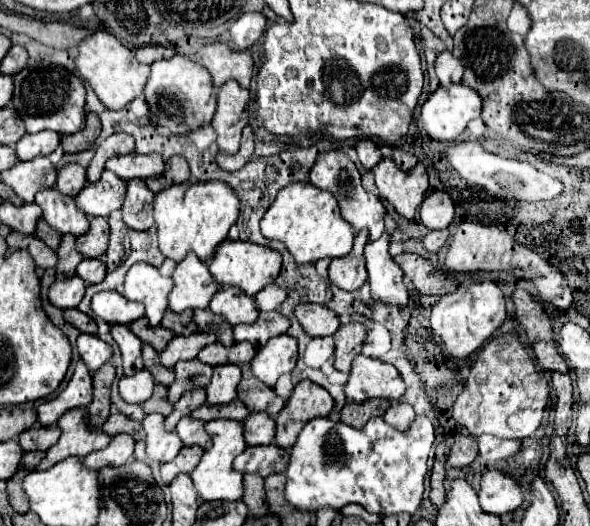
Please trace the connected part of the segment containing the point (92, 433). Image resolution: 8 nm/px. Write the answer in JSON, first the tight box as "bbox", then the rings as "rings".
{"bbox":[37,408,111,470],"rings":[[[73,408],[65,412],[57,420],[57,426],[61,430],[61,438],[45,452],[45,458],[41,460],[37,470],[47,470],[69,456],[83,458],[95,450],[105,448],[111,442],[111,436],[89,426],[87,408]]]}

